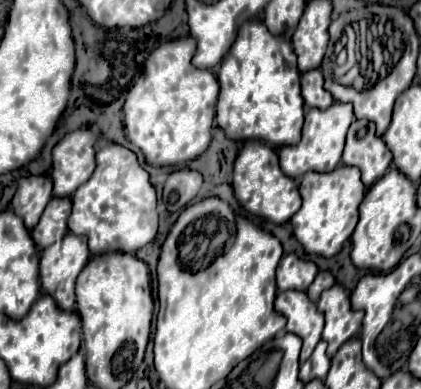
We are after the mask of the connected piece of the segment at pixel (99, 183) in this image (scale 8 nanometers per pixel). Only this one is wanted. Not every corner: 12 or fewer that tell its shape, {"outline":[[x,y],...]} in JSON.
{"outline":[[105,144],[73,194],[91,256],[135,254],[159,230],[137,156]]}

